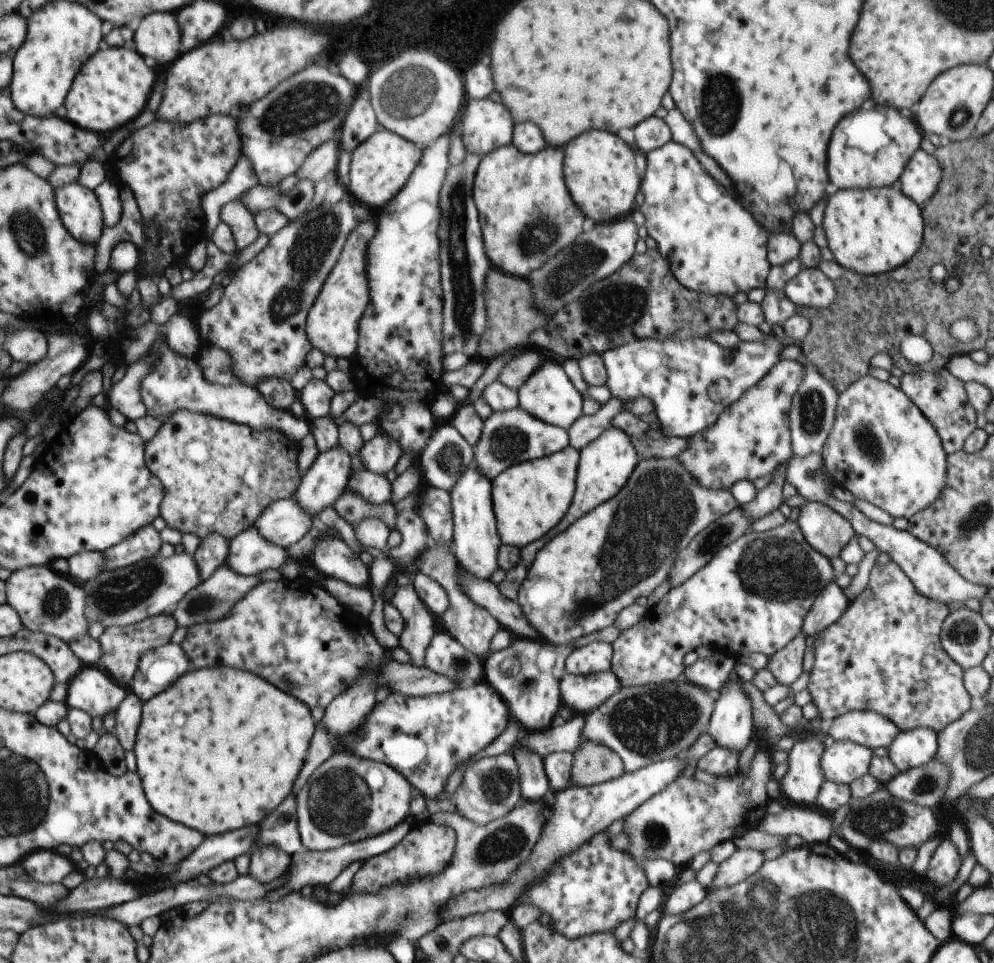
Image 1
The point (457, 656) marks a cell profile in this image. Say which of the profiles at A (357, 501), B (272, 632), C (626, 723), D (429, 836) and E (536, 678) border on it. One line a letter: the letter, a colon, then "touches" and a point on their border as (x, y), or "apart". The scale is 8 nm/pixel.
A: apart
B: touches (441, 675)
C: apart
D: apart
E: touches (483, 670)

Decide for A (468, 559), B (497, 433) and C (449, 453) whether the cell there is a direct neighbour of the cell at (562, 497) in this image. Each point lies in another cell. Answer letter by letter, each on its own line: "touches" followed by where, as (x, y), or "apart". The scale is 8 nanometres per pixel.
A: touches (494, 514)
B: touches (529, 460)
C: apart

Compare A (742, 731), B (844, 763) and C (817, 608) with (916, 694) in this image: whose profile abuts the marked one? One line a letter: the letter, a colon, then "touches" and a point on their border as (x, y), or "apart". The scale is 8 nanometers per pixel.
A: apart
B: apart
C: touches (838, 619)

